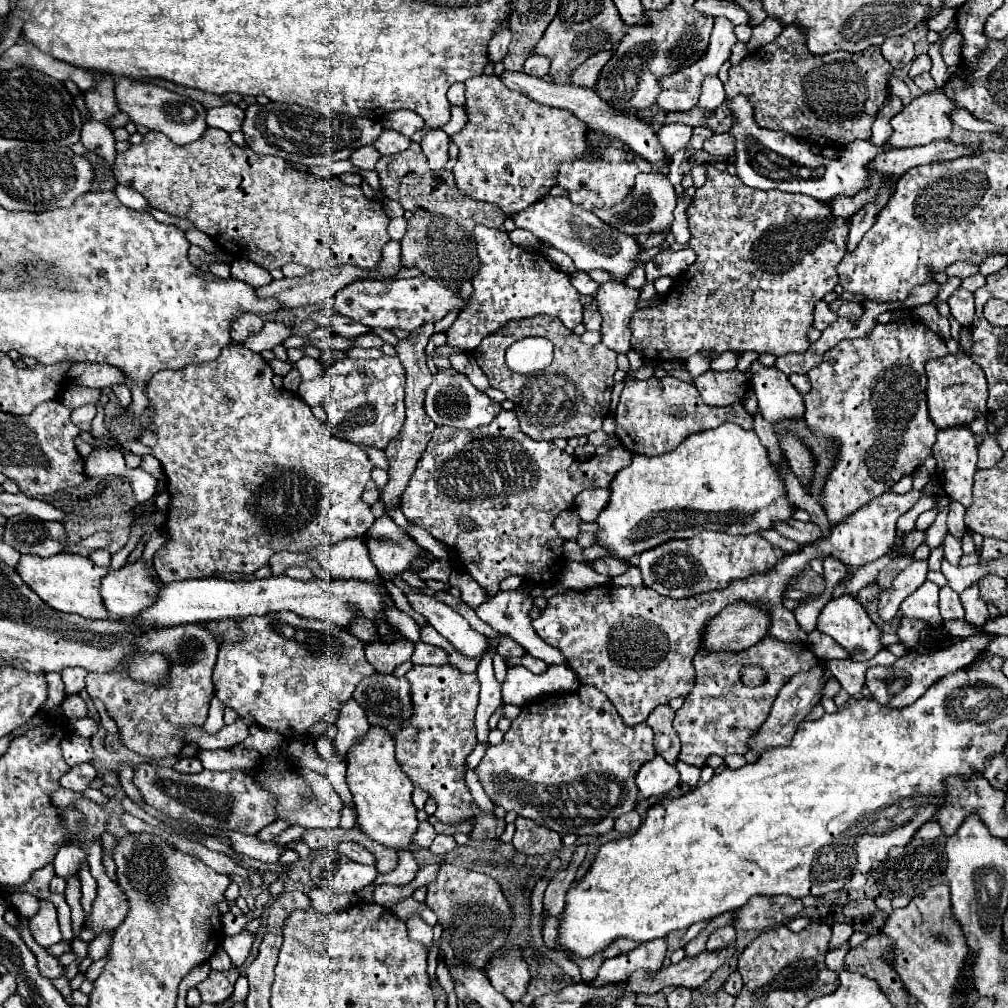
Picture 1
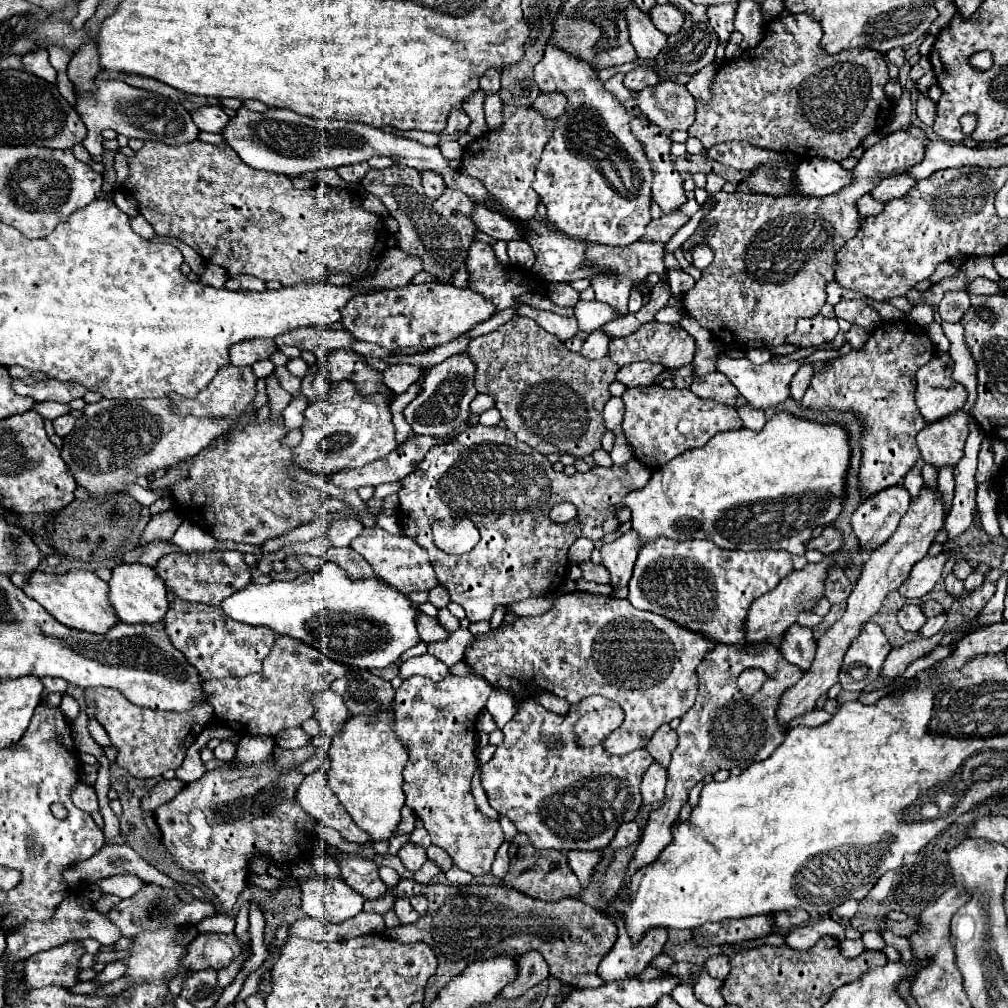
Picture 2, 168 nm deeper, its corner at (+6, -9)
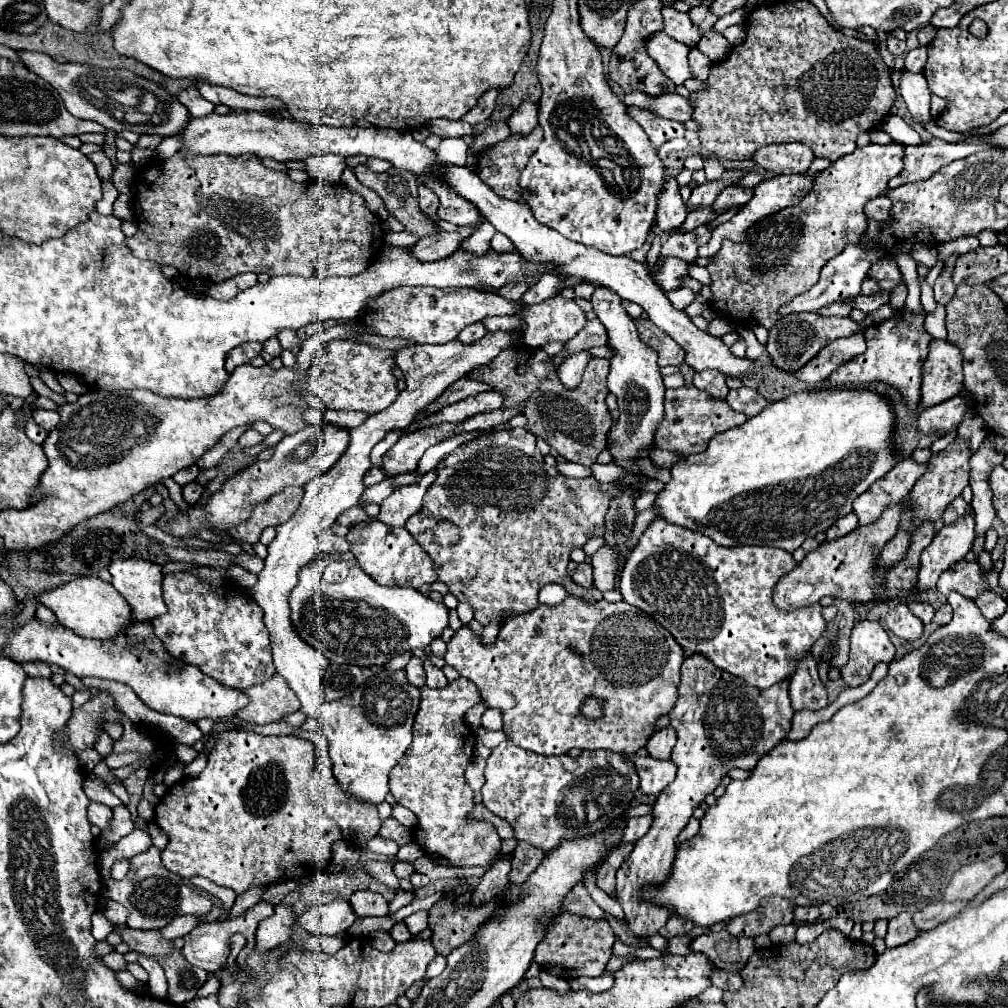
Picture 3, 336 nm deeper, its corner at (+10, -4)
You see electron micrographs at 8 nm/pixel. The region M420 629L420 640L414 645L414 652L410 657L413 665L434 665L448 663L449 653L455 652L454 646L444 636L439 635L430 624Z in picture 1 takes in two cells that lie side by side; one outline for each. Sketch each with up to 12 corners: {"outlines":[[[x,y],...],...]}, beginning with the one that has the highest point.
{"outlines":[[[430,624],[419,629],[421,642],[455,652],[451,642]],[[419,641],[410,657],[413,665],[440,666],[449,652]]]}

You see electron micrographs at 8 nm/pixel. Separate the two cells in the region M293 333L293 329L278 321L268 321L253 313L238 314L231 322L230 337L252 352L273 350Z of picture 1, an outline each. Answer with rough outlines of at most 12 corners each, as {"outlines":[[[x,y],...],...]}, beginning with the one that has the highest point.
{"outlines":[[[238,314],[231,322],[230,337],[241,343],[262,330],[266,318]],[[266,320],[262,330],[241,345],[252,352],[271,351],[292,333],[290,326]]]}

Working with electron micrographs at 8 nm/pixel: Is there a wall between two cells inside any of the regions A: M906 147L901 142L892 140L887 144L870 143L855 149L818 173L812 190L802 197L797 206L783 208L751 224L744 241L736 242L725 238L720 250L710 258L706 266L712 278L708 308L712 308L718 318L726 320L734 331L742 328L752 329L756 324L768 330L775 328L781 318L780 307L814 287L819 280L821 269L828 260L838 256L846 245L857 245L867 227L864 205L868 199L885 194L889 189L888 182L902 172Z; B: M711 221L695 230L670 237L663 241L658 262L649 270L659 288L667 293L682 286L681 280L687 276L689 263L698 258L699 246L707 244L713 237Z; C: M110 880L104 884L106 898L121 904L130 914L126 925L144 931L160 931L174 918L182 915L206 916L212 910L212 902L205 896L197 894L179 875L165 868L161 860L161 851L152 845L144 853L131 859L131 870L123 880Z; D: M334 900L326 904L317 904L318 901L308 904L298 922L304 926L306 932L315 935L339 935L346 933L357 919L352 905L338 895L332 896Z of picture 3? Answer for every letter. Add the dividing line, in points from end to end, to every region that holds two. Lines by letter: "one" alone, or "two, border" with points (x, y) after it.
A: one
B: two, border (659, 260), (672, 256), (683, 259), (688, 263)
C: one
D: one

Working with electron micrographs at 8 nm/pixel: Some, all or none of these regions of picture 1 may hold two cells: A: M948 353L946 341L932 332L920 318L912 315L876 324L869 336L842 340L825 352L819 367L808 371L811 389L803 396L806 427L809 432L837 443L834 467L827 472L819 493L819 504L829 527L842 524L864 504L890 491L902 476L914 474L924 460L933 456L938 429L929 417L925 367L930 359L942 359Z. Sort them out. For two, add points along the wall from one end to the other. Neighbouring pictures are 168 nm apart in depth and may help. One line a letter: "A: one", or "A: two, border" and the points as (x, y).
A: one

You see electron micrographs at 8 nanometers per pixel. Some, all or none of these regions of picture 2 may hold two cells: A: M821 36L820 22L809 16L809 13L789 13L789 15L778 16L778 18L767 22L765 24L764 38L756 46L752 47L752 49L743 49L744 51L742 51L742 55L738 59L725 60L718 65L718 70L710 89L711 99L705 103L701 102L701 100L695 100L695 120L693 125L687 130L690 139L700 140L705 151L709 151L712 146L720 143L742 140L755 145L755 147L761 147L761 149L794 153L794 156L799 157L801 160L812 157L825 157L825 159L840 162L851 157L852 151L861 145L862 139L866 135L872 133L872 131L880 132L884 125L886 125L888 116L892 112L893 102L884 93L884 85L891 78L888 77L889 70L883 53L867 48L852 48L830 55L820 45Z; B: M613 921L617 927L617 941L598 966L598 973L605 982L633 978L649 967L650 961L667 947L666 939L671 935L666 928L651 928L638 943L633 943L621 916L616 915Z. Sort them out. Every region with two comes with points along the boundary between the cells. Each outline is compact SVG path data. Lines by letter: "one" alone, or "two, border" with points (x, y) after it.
A: one
B: one

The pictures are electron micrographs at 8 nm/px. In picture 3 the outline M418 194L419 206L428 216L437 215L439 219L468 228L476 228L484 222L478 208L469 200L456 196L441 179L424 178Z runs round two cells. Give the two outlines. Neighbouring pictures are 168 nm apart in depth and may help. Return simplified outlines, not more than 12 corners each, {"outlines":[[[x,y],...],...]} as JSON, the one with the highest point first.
{"outlines":[[[441,179],[422,182],[438,195],[439,219],[468,228],[484,222],[478,208]],[[419,184],[418,201],[428,216],[437,215],[440,200],[429,185]]]}

